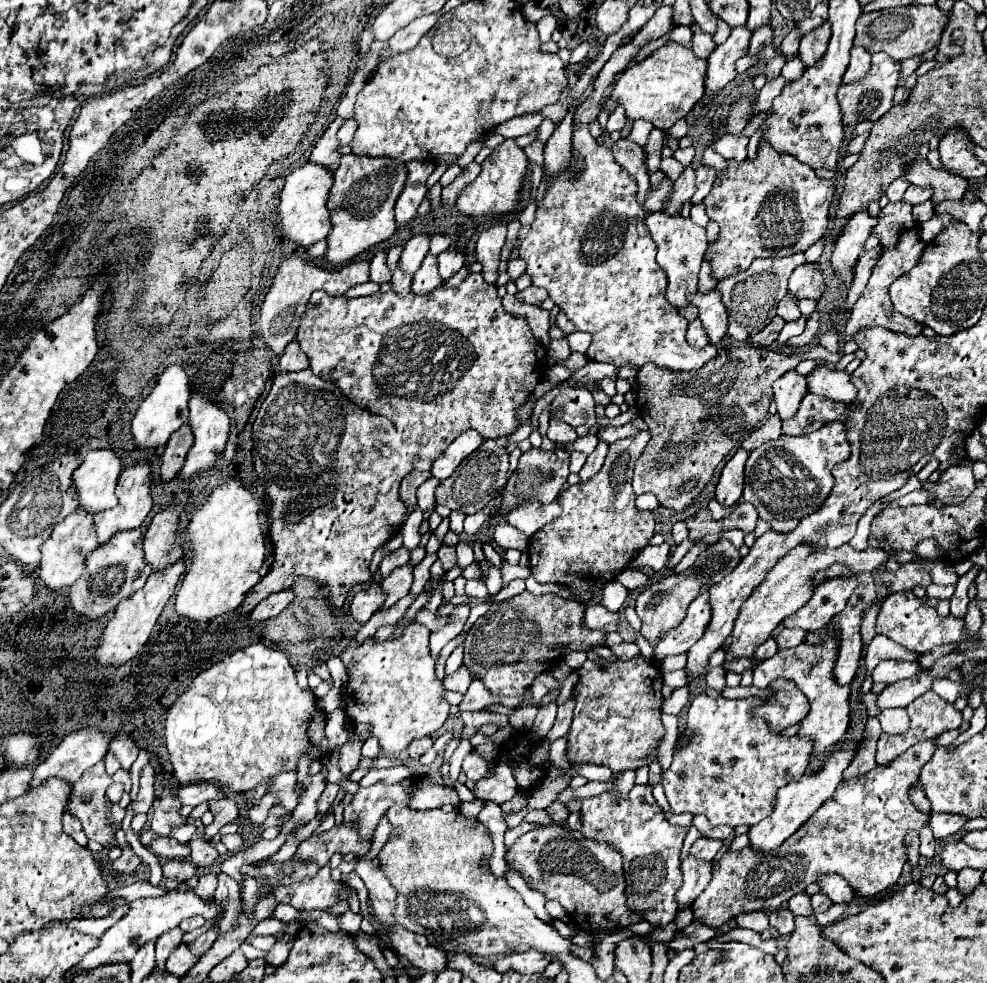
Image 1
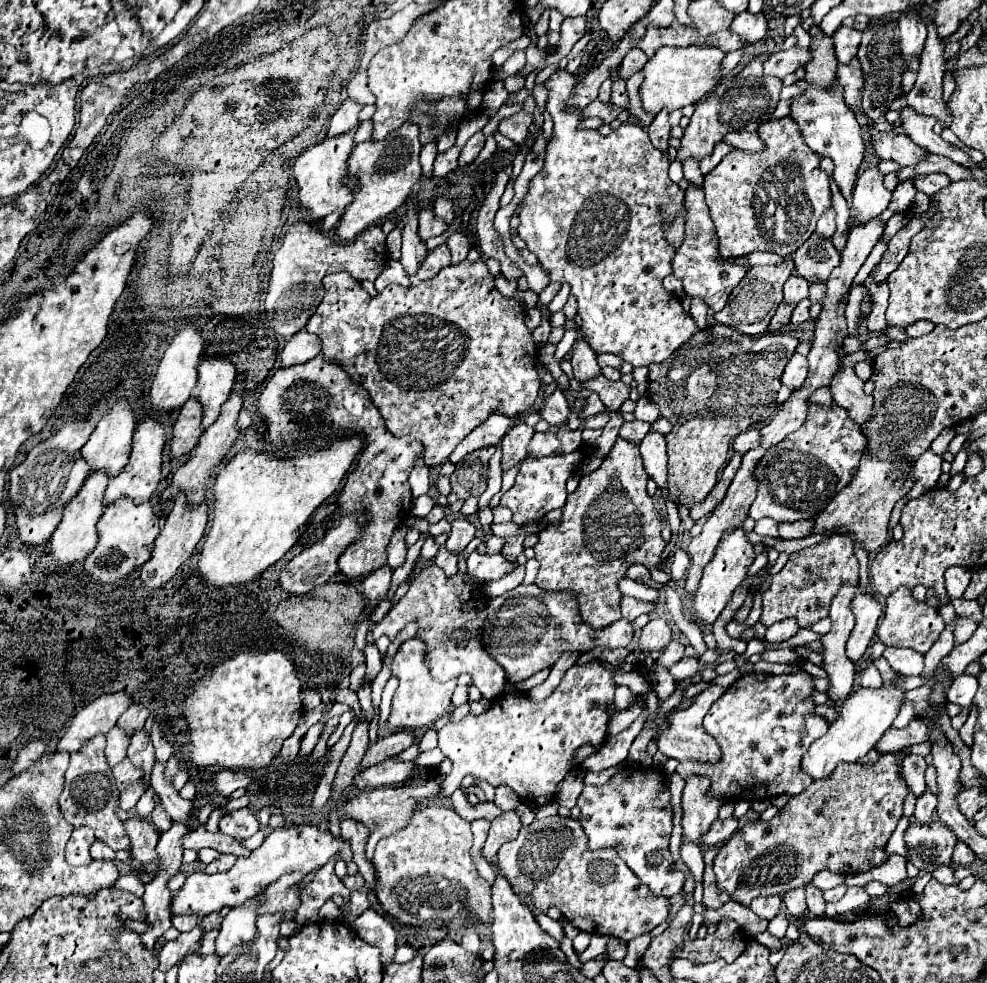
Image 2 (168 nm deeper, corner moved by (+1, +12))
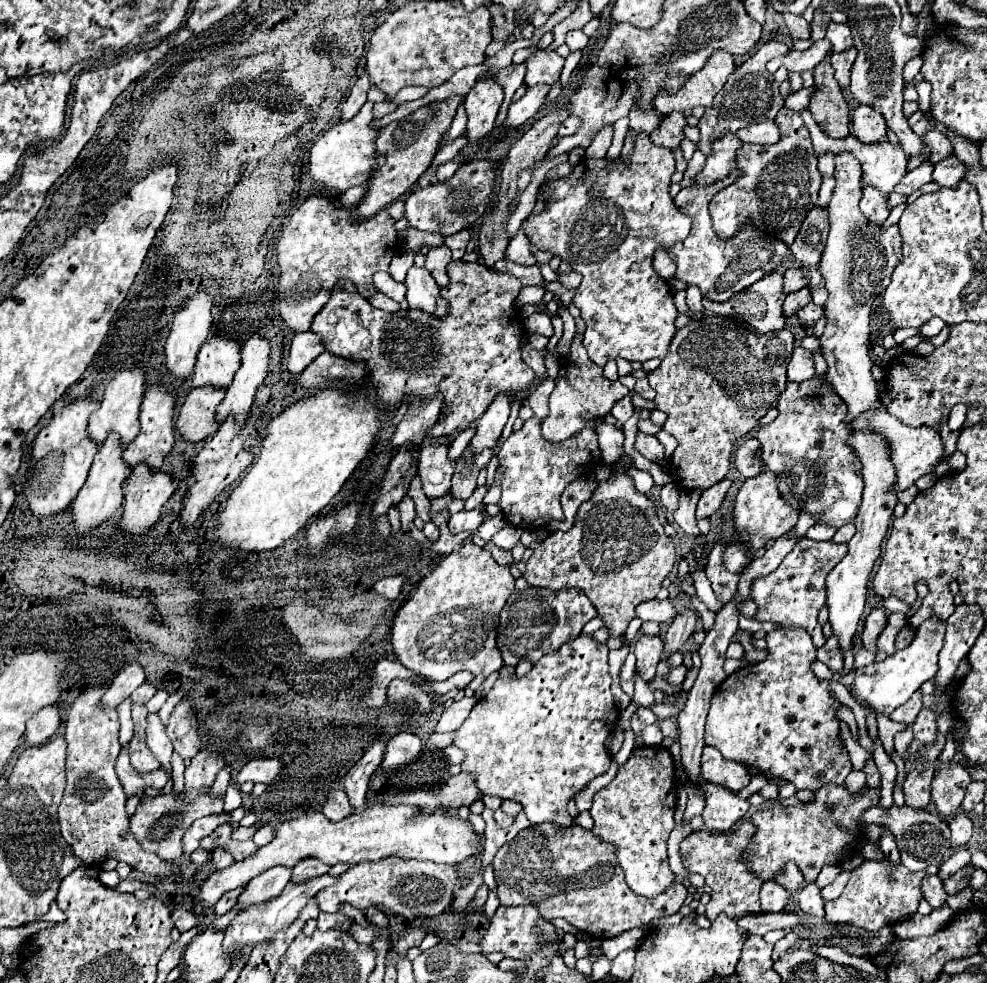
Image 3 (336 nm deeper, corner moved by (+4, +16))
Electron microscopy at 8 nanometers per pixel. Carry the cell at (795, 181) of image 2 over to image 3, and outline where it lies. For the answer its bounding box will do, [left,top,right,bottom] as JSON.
[709,108,821,244]

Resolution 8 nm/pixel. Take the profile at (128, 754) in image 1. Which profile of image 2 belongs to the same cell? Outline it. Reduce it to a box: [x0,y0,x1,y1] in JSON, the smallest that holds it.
[118,704,148,734]

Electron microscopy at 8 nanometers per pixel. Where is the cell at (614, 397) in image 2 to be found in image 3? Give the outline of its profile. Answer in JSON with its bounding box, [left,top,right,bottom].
[541,332,629,442]

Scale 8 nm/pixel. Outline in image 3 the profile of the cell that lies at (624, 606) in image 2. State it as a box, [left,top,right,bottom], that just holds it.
[637,600,677,624]

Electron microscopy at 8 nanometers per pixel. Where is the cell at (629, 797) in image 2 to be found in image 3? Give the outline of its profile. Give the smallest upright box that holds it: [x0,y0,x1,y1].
[593,745,679,898]

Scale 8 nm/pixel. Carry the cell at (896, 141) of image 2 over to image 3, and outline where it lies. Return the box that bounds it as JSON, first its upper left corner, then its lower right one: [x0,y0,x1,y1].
[851,104,887,142]

